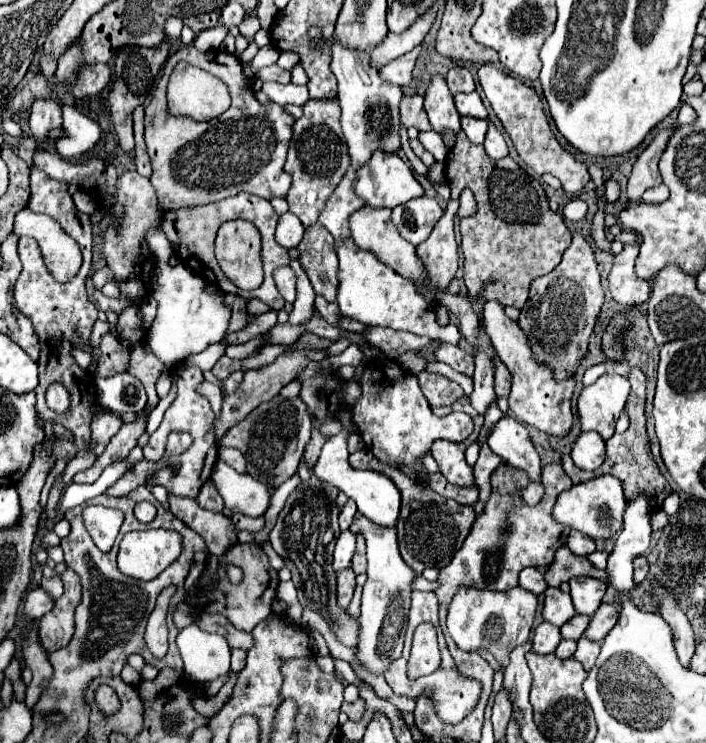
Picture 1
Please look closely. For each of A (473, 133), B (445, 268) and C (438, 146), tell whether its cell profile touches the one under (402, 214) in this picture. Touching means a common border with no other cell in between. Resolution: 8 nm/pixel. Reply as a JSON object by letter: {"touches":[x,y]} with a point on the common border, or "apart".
{"A":"apart","B":{"touches":[433,228]},"C":"apart"}

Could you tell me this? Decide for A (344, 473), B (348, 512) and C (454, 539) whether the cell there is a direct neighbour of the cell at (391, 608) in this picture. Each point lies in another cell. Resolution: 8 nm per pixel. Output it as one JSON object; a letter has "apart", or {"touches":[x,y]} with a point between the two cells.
{"A":{"touches":[375,522]},"B":{"touches":[352,521]},"C":{"touches":[403,556]}}

